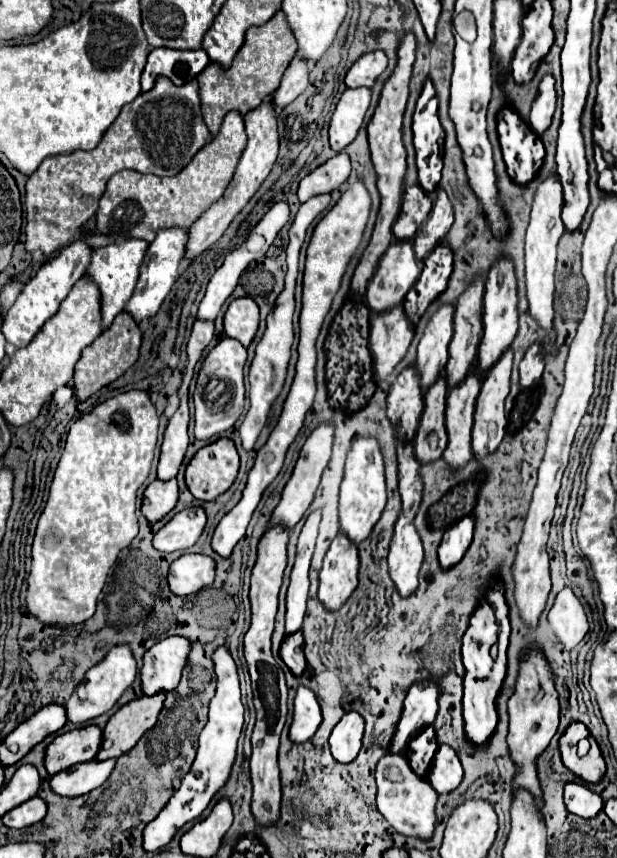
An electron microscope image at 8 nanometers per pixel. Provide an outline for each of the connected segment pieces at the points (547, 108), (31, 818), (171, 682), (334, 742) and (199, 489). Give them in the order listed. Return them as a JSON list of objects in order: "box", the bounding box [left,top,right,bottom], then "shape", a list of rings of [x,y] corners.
[{"box":[531,75,557,133],"shape":[[[545,75],[539,83],[539,93],[533,101],[533,109],[531,109],[531,127],[535,133],[543,133],[549,125],[551,125],[551,117],[555,113],[555,101],[557,101],[557,93],[555,93],[555,77],[553,75]]]},{"box":[1,797,47,829],"shape":[[[33,797],[25,803],[21,803],[19,807],[15,807],[13,811],[5,813],[5,817],[1,819],[3,825],[11,827],[11,829],[23,829],[23,827],[29,827],[33,823],[39,823],[47,813],[47,805],[43,799],[39,797]]]},{"box":[141,637,191,695],"shape":[[[167,637],[153,645],[141,667],[141,691],[143,695],[155,695],[161,691],[173,691],[179,685],[181,671],[187,665],[191,643],[185,637]]]},{"box":[329,713,363,763],"shape":[[[345,713],[341,721],[335,725],[329,745],[331,753],[341,763],[351,763],[361,749],[361,737],[363,737],[363,717],[359,713]]]},{"box":[185,437,239,501],"shape":[[[221,437],[195,453],[185,471],[187,489],[199,501],[213,501],[225,493],[239,471],[239,455],[231,439]]]}]

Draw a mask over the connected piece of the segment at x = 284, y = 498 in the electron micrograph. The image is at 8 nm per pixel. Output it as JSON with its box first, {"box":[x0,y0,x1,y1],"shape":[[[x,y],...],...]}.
{"box":[271,421,335,527],"shape":[[[325,421],[321,423],[319,427],[315,427],[311,431],[311,435],[307,437],[301,453],[299,453],[299,461],[295,465],[295,471],[289,479],[289,483],[285,485],[283,489],[283,495],[281,495],[281,503],[277,505],[277,509],[273,511],[271,515],[271,523],[283,523],[287,527],[295,527],[295,523],[303,517],[303,513],[309,509],[311,501],[313,501],[313,495],[315,495],[315,489],[319,485],[319,479],[321,479],[321,473],[323,469],[327,467],[329,459],[331,459],[331,447],[333,447],[333,433],[335,433],[335,427],[331,421]]]}

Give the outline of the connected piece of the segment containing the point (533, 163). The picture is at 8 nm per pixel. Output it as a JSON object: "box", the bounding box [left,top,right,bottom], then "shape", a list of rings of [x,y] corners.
{"box":[497,107,545,185],"shape":[[[503,107],[497,113],[497,133],[507,173],[519,185],[529,183],[541,169],[545,157],[539,135],[529,131],[529,125],[513,107]]]}

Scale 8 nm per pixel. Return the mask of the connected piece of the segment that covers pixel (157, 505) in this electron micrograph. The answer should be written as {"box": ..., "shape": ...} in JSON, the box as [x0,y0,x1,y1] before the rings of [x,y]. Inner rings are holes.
{"box":[141,479,177,521],"shape":[[[155,479],[143,493],[141,513],[147,517],[147,521],[159,521],[175,507],[175,503],[177,503],[177,481]]]}

